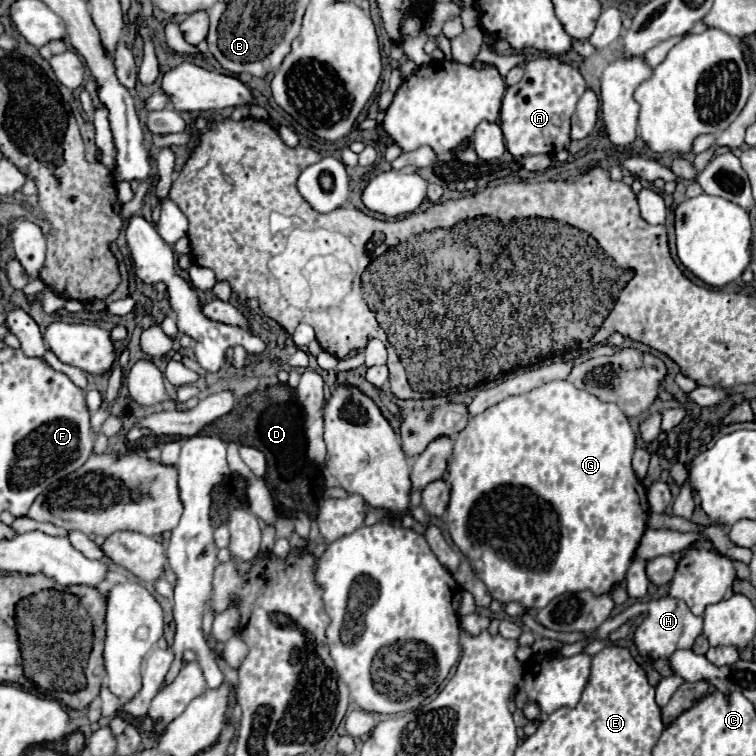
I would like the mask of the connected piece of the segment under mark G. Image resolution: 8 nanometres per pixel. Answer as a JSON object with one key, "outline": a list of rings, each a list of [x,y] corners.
{"outline":[[[552,380],[546,382],[528,394],[510,396],[490,408],[486,408],[482,414],[474,416],[468,426],[458,432],[454,442],[454,452],[450,458],[448,478],[450,484],[450,502],[446,508],[446,524],[450,530],[450,536],[454,544],[460,548],[460,552],[470,560],[476,576],[486,584],[492,598],[496,598],[500,604],[506,602],[520,602],[526,608],[544,608],[552,598],[564,594],[564,592],[580,592],[580,590],[592,590],[594,594],[606,594],[616,582],[622,582],[626,578],[628,566],[632,564],[632,554],[636,552],[640,538],[648,524],[648,500],[646,500],[646,488],[640,488],[642,482],[636,478],[632,470],[632,454],[636,448],[636,436],[628,424],[628,418],[620,408],[612,402],[600,402],[596,396],[576,388],[568,380]]]}

